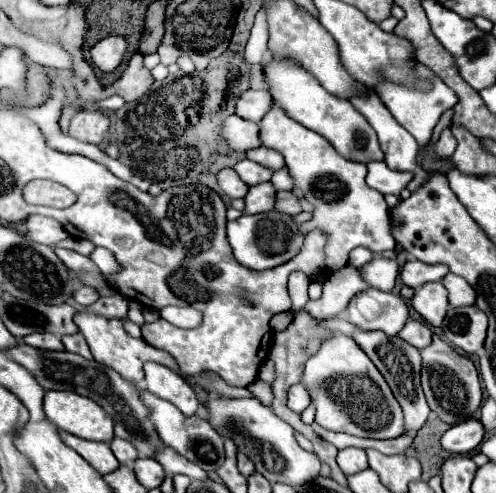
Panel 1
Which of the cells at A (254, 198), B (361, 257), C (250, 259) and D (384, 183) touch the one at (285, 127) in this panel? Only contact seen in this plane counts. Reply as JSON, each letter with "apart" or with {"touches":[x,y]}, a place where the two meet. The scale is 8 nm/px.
{"A":"apart","B":{"touches":[360,247]},"C":{"touches":[299,231]},"D":{"touches":[369,185]}}

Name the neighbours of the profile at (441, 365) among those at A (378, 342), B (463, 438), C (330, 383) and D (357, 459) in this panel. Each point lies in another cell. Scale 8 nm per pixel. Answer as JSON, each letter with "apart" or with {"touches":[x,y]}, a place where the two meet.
{"A":{"touches":[420,384]},"B":{"touches":[462,420]},"C":"apart","D":"apart"}

